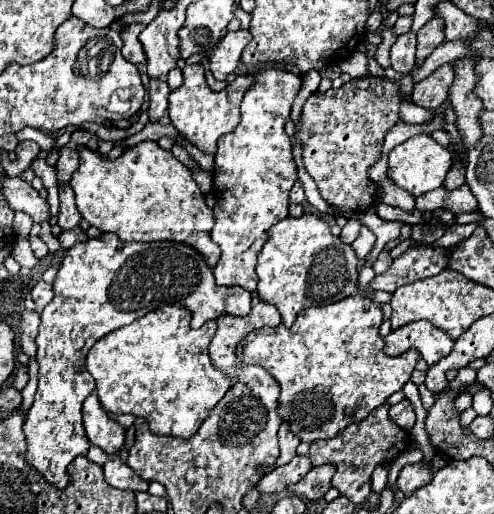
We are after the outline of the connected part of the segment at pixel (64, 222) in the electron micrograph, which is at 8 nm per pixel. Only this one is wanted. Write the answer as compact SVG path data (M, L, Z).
M70 185L60 187L60 215L58 215L58 227L62 231L70 231L78 227L82 221L82 215L76 209L74 203L74 191Z

